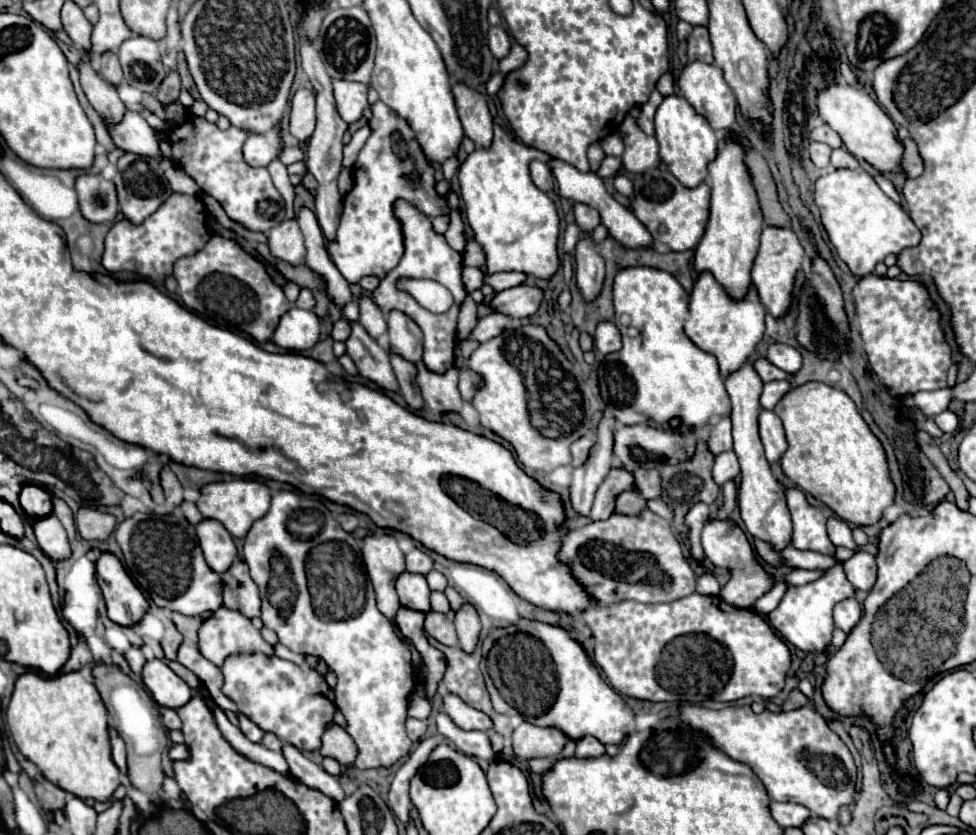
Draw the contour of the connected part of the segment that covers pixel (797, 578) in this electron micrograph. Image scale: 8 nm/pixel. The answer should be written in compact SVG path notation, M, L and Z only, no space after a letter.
M791 569L791 571L783 573L783 575L781 575L781 579L783 579L787 585L805 585L805 583L811 583L811 581L815 581L819 575L823 575L823 571Z

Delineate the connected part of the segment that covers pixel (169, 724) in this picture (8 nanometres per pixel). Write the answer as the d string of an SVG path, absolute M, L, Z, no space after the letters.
M161 709L161 715L163 715L163 723L165 723L165 727L171 731L171 729L181 729L181 719L179 719L179 715L177 715L177 711L175 709Z

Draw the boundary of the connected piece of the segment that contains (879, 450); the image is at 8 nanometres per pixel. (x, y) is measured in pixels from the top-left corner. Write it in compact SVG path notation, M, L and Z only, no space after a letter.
M809 381L799 385L775 405L785 425L789 449L781 459L783 473L805 493L823 501L843 521L875 525L885 507L895 501L895 485L881 441L863 421L853 399L831 385Z

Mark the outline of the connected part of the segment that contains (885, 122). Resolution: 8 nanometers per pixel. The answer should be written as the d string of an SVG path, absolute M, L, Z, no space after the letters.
M831 83L825 91L819 91L817 107L819 107L819 117L835 133L839 133L843 145L847 147L847 151L851 155L867 161L879 173L899 169L899 163L901 163L901 157L903 157L903 145L895 137L897 127L893 125L889 115L863 89L853 87L853 85Z

